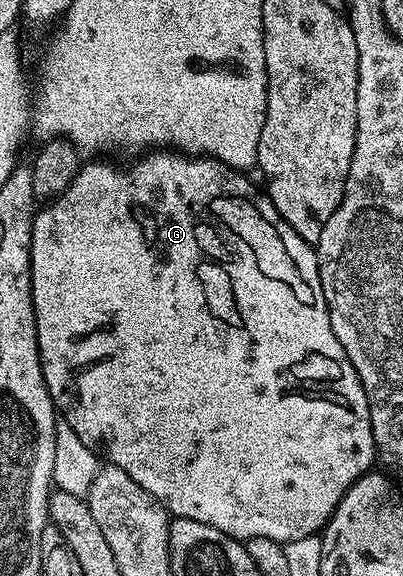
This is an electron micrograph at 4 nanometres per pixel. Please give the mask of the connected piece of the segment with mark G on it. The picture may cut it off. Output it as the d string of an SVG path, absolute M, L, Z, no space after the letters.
M147 151L142 154L140 161L135 161L132 165L127 165L122 169L119 165L110 165L107 159L91 159L91 161L80 168L79 174L65 187L61 196L48 200L47 205L38 210L33 223L31 232L31 298L35 308L35 326L37 327L37 343L39 344L39 362L41 371L45 379L45 387L51 396L51 402L57 406L62 416L77 431L81 438L81 443L85 447L94 449L96 454L102 455L112 465L121 467L133 479L133 483L141 483L153 499L160 501L166 507L168 514L172 518L184 517L193 519L197 523L205 523L225 535L235 538L236 541L247 542L251 537L261 539L273 539L274 541L289 542L293 540L305 539L306 536L318 534L325 528L327 522L331 520L333 511L339 505L340 499L349 491L349 487L357 479L361 479L366 473L372 472L376 464L377 454L375 452L375 440L373 439L373 429L369 419L369 403L365 395L365 387L353 367L349 363L349 355L345 355L345 347L337 343L337 335L333 335L333 327L329 323L329 311L327 310L327 300L321 287L321 275L319 274L319 258L316 250L273 207L273 203L268 199L266 192L259 189L250 181L250 176L242 172L230 169L225 163L221 163L212 157L187 156L178 151Z

